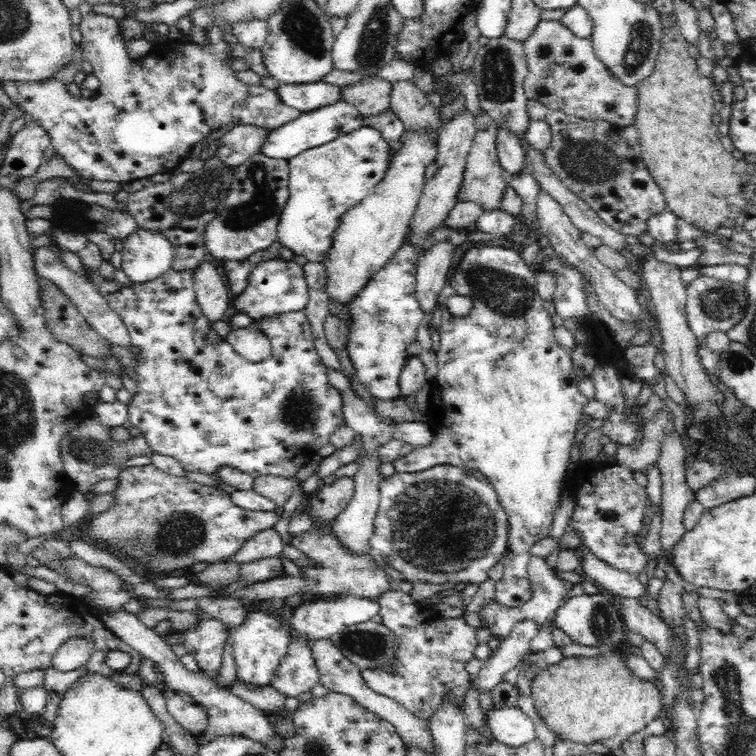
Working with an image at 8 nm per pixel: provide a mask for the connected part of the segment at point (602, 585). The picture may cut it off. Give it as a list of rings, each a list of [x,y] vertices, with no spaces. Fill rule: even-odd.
[[[584,548],[580,572],[583,578],[594,582],[601,590],[612,591],[622,598],[638,599],[648,593],[648,588],[639,582],[636,574],[610,567],[596,558],[589,548]]]

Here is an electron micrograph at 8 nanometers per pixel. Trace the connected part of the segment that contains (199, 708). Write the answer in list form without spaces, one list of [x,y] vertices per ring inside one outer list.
[[[173,692],[165,693],[165,703],[174,720],[192,736],[197,737],[204,732],[209,722],[204,705],[185,702]]]

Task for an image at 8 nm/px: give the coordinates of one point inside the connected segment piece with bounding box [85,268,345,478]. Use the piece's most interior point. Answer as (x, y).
(198, 401)

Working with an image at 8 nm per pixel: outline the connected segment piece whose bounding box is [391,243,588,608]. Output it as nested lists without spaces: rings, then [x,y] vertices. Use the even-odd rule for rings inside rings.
[[[470,244],[470,248],[465,248],[462,258],[456,266],[452,268],[452,272],[449,276],[449,285],[452,286],[456,292],[462,296],[467,296],[472,299],[473,307],[471,308],[468,316],[453,316],[445,312],[442,316],[442,324],[439,327],[440,346],[437,354],[438,371],[436,377],[432,380],[431,400],[430,407],[426,412],[426,422],[434,433],[434,440],[428,444],[428,446],[422,446],[420,448],[414,448],[412,452],[409,452],[402,458],[396,458],[391,460],[392,466],[398,472],[413,473],[414,471],[428,470],[430,467],[449,464],[452,466],[462,467],[468,471],[476,468],[479,470],[488,480],[491,485],[495,488],[496,494],[498,495],[499,503],[505,510],[508,523],[510,524],[509,536],[508,536],[508,548],[504,558],[501,559],[504,565],[503,578],[501,581],[496,582],[495,589],[495,604],[502,606],[503,608],[516,608],[522,603],[528,602],[533,596],[529,574],[527,573],[527,567],[532,558],[531,548],[536,542],[546,538],[550,535],[551,527],[554,523],[554,510],[558,508],[558,502],[560,502],[560,494],[567,491],[567,487],[561,488],[564,484],[564,480],[570,480],[575,475],[575,469],[570,462],[570,454],[572,454],[572,448],[574,448],[574,438],[576,438],[576,426],[578,422],[583,421],[582,410],[584,406],[588,404],[588,398],[582,394],[578,387],[578,376],[574,373],[574,363],[572,362],[570,351],[564,349],[554,339],[554,324],[552,324],[552,311],[546,300],[542,299],[538,295],[536,290],[536,277],[537,271],[533,267],[528,267],[528,264],[524,261],[524,258],[520,255],[520,251],[517,248],[506,248],[499,245],[487,244]]]

